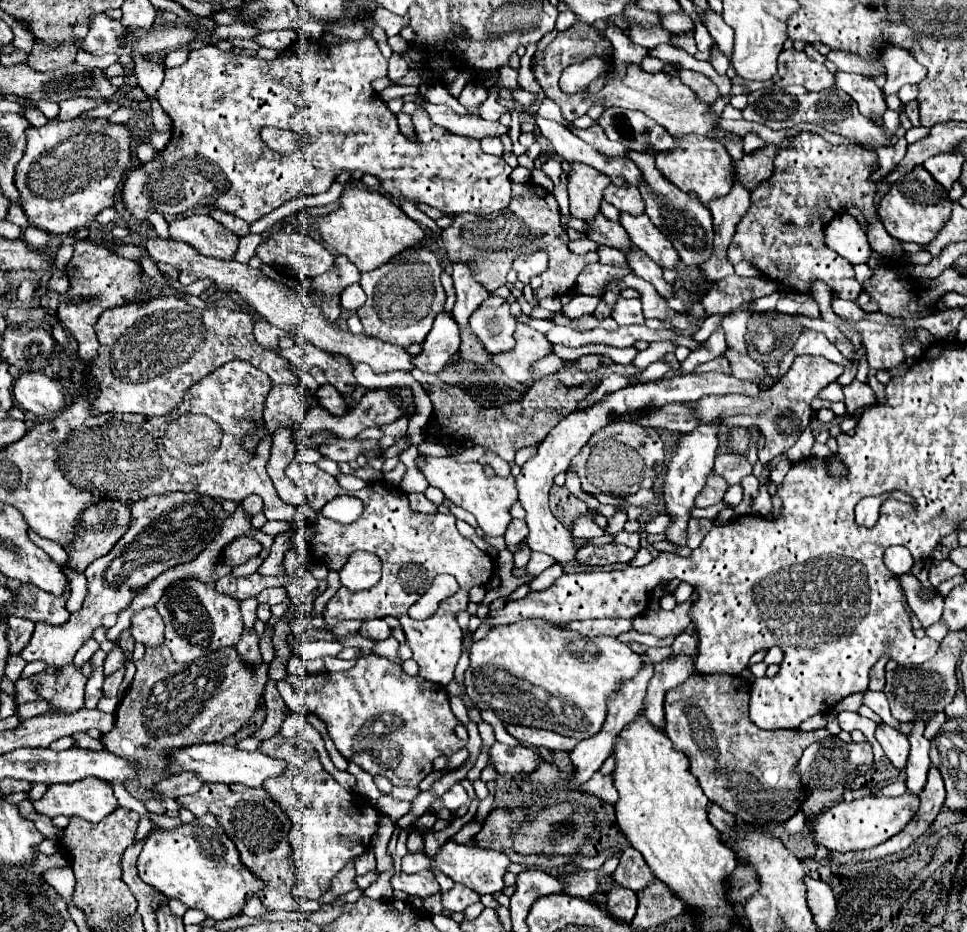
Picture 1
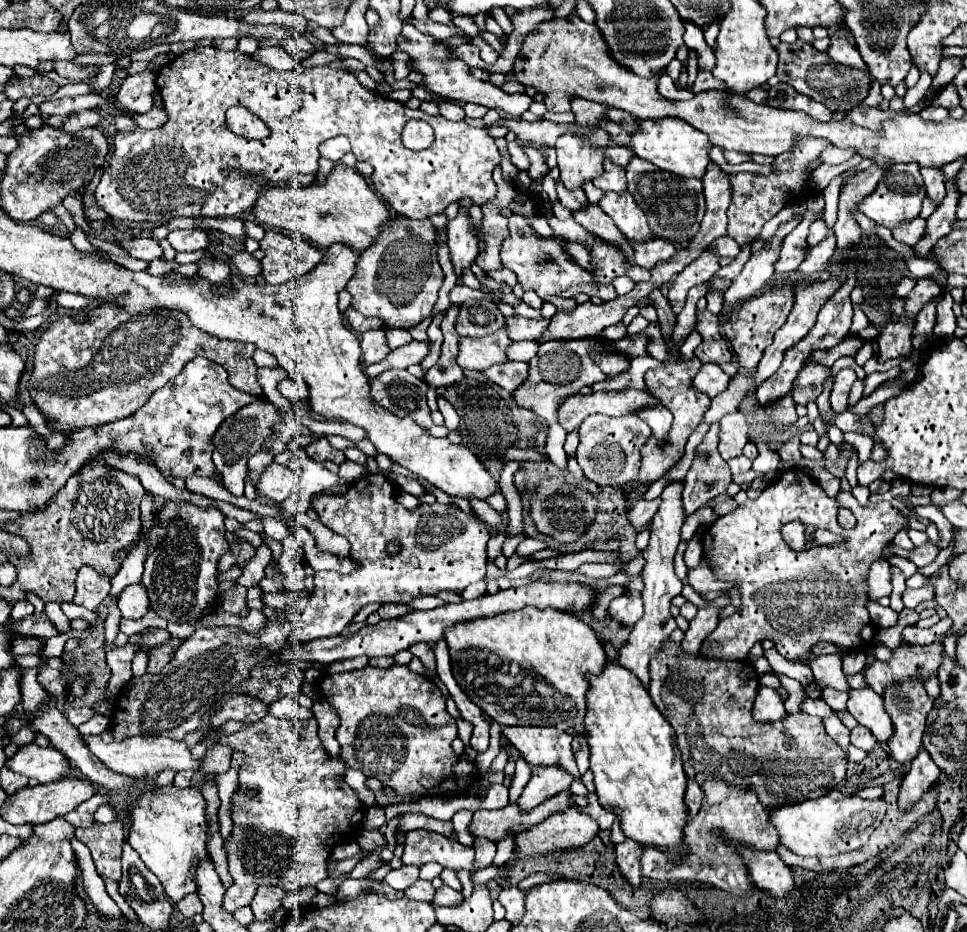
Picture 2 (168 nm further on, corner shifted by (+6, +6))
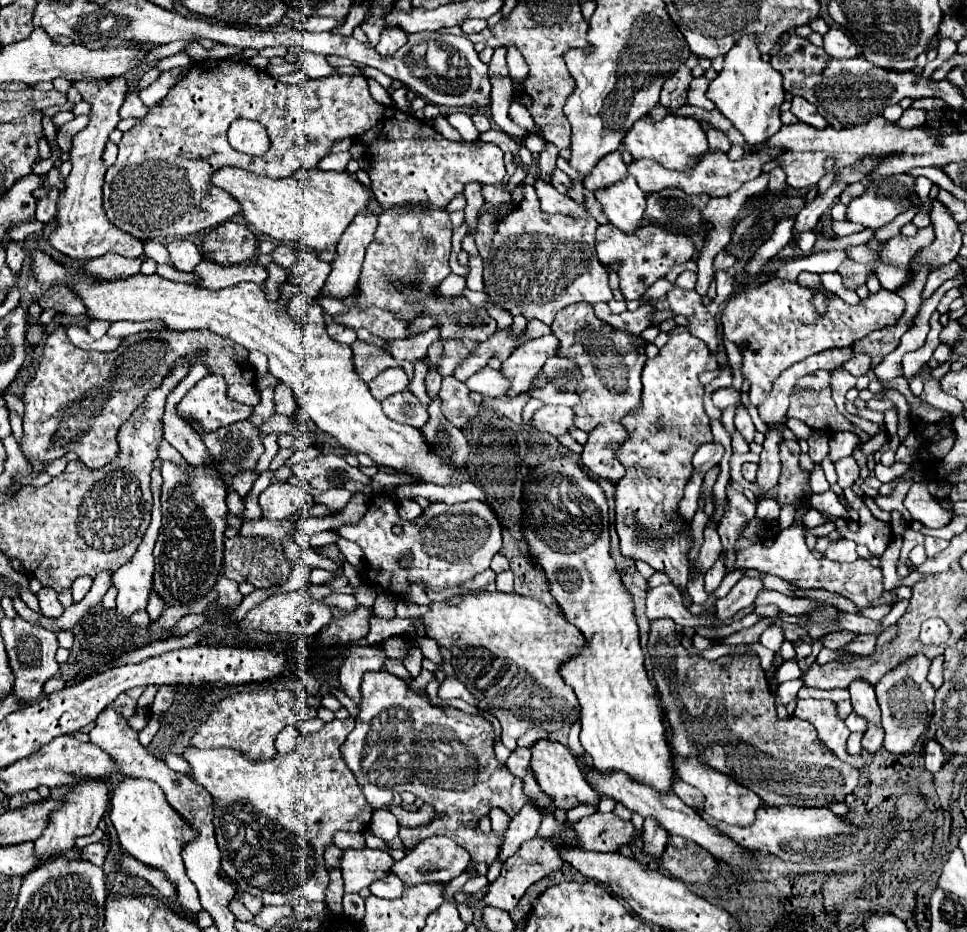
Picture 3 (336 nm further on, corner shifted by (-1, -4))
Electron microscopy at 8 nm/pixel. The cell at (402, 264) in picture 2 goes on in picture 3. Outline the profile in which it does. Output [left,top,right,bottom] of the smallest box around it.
[356,210,452,322]

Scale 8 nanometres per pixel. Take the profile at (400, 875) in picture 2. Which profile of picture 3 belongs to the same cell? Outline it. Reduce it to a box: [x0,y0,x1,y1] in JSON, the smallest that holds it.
[370,874,406,900]

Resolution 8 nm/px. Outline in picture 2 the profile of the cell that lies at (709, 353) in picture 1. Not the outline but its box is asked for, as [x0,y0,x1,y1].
[705,290,723,314]

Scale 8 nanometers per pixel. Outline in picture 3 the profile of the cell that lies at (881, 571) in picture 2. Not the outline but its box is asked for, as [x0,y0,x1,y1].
[736,506,884,608]

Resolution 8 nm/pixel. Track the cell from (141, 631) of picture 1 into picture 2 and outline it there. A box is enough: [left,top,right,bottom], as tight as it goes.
[117,582,149,618]

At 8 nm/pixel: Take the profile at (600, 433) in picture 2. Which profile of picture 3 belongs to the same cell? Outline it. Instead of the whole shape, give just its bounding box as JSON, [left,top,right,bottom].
[582,424,628,484]

